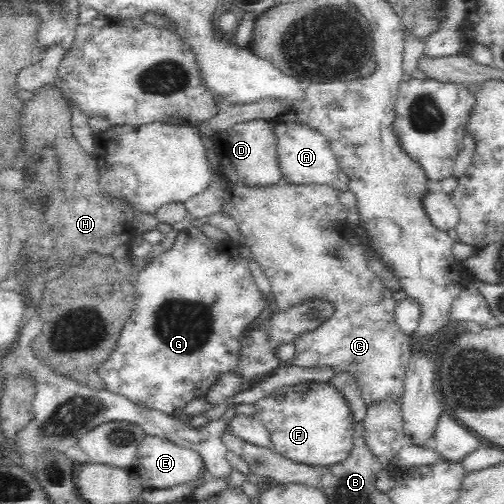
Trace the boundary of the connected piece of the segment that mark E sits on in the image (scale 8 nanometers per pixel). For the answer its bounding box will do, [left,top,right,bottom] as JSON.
[135,435,203,488]

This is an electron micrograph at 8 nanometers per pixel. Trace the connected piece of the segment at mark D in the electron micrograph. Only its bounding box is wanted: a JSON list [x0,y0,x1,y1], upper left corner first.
[211,116,282,185]

